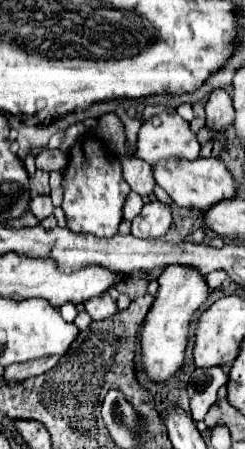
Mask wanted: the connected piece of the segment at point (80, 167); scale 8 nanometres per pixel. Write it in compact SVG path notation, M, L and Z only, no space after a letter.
M95 130L85 132L71 146L69 162L63 172L63 212L67 216L67 228L93 236L115 236L129 192L131 188L123 178L121 158L109 154L105 140Z

